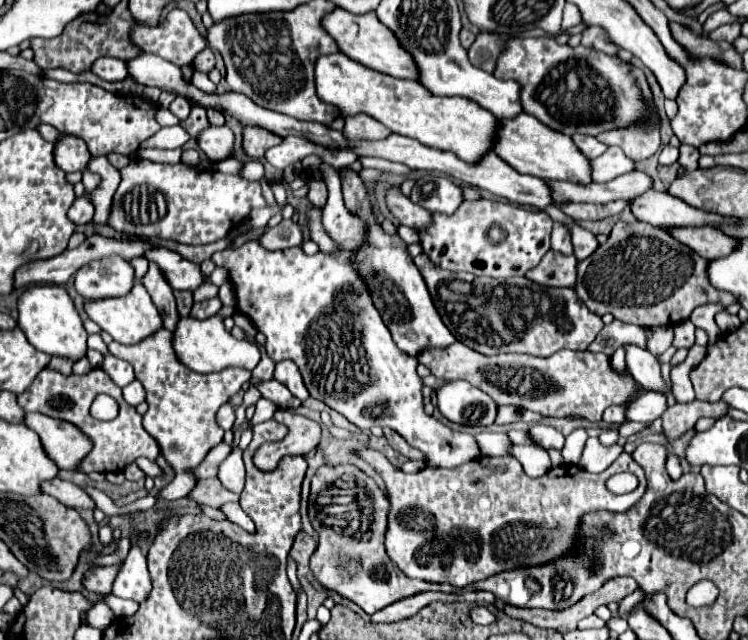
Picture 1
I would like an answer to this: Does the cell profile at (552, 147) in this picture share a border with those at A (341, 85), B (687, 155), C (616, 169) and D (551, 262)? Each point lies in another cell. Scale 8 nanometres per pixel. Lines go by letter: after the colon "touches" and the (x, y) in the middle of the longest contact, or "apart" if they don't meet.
A: touches (493, 134)
B: apart
C: touches (590, 170)
D: apart

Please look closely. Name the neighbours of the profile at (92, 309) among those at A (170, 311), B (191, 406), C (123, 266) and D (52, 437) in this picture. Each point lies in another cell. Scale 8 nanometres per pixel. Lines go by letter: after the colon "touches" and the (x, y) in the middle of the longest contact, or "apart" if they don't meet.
A: touches (152, 301)
B: touches (140, 341)
C: touches (113, 296)
D: apart

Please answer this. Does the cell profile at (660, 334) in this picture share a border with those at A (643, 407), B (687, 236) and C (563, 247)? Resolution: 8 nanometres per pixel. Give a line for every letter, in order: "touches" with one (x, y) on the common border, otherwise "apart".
A: apart
B: apart
C: apart

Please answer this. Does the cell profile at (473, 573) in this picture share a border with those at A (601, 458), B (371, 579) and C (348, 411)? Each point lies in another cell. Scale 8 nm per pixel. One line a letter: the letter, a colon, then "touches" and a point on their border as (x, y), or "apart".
A: touches (604, 469)
B: touches (394, 562)
C: touches (455, 466)

